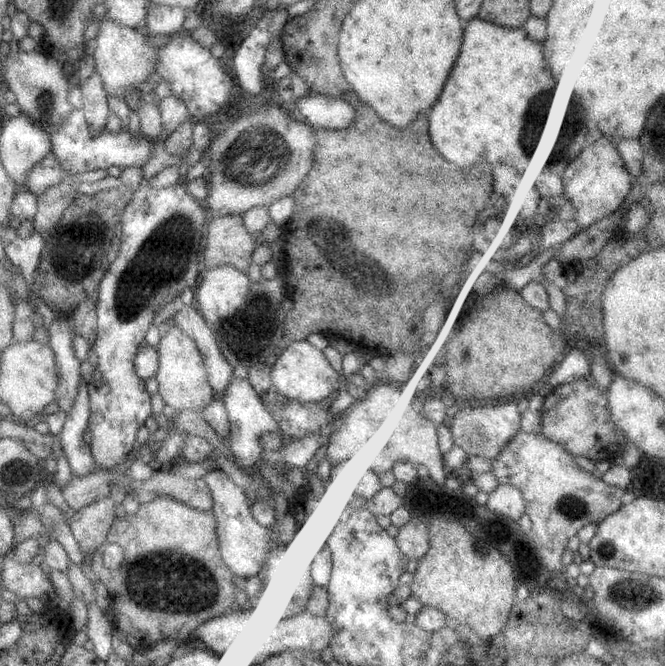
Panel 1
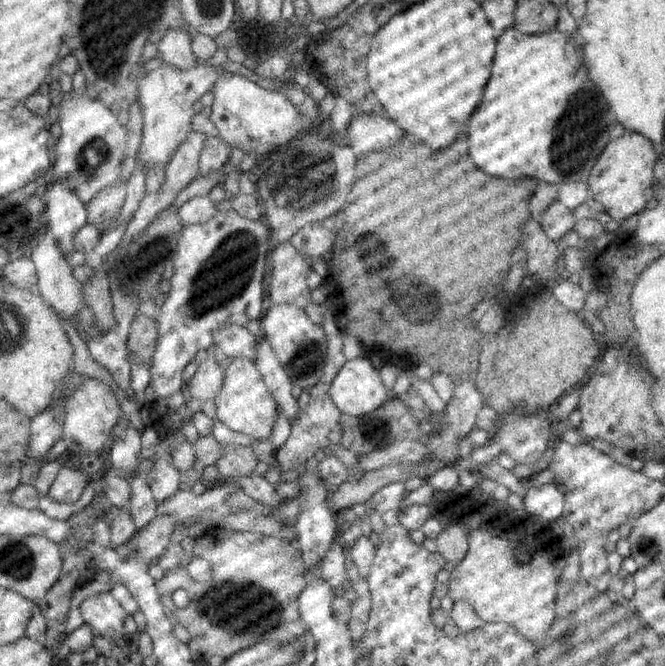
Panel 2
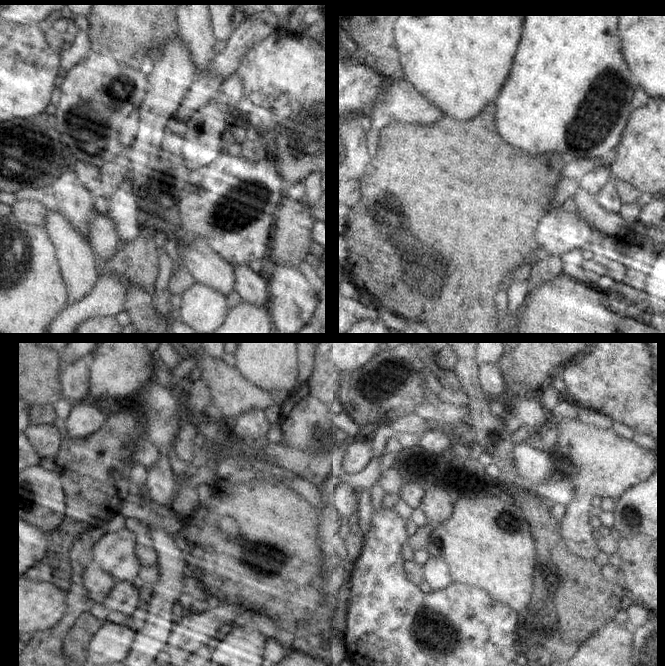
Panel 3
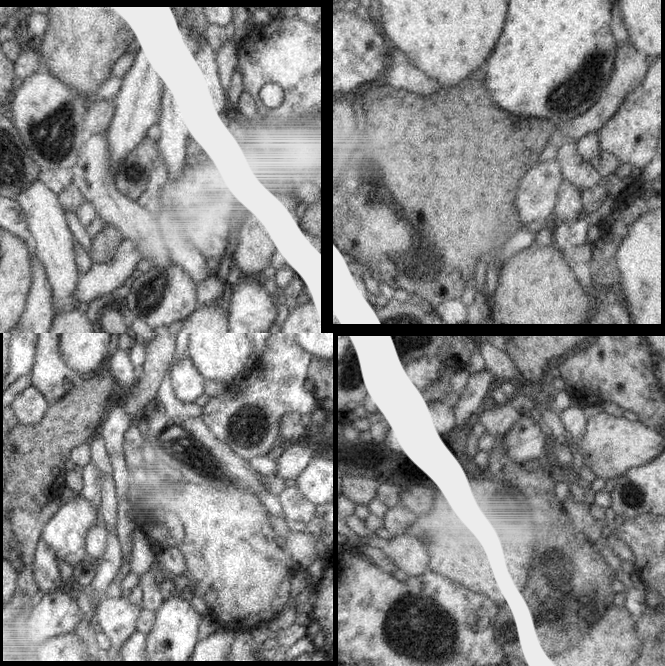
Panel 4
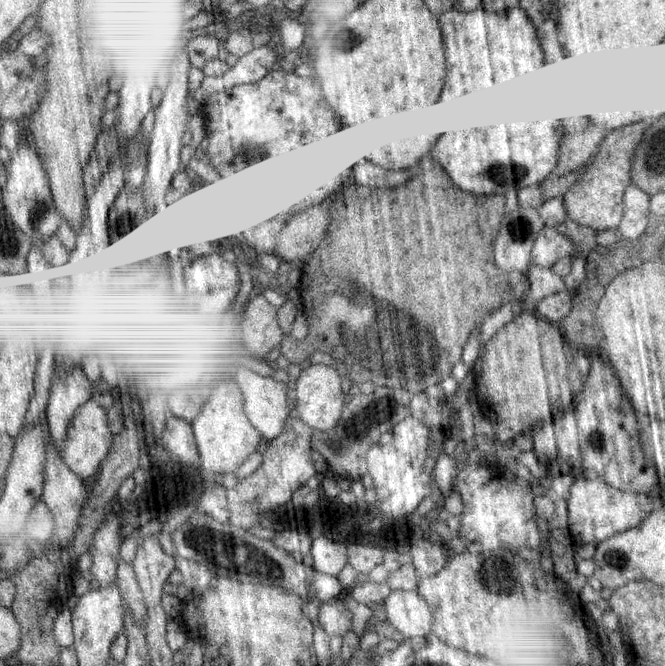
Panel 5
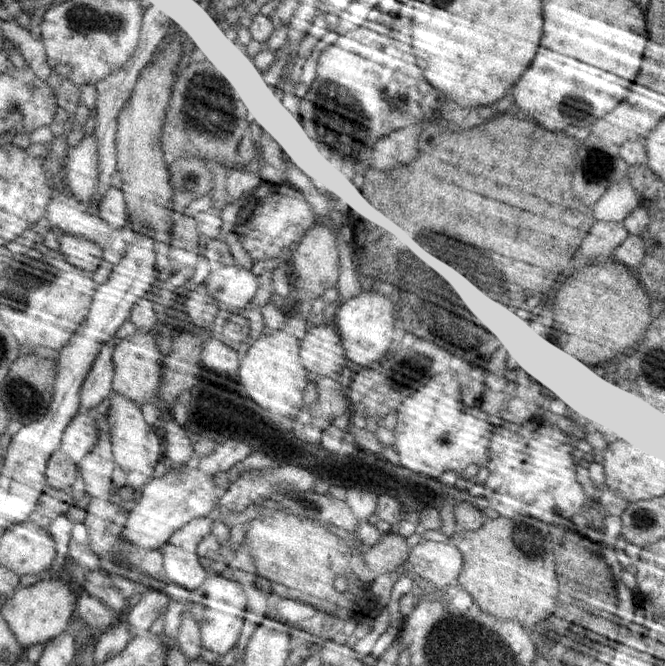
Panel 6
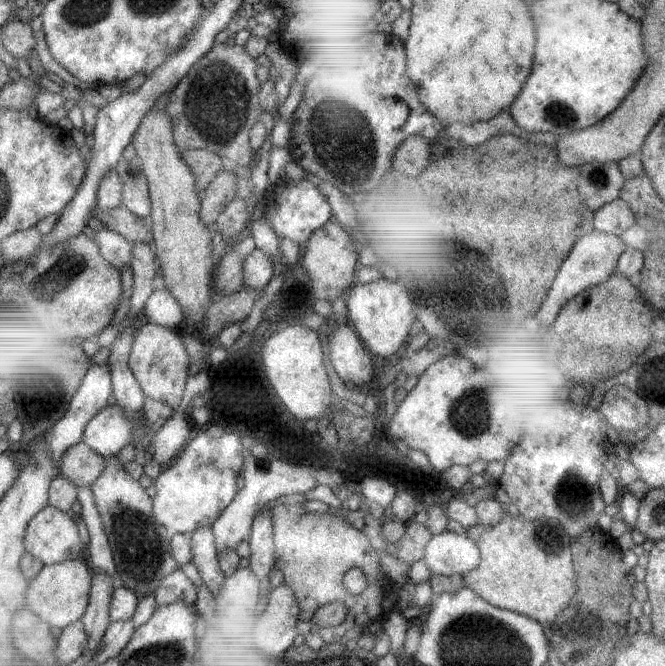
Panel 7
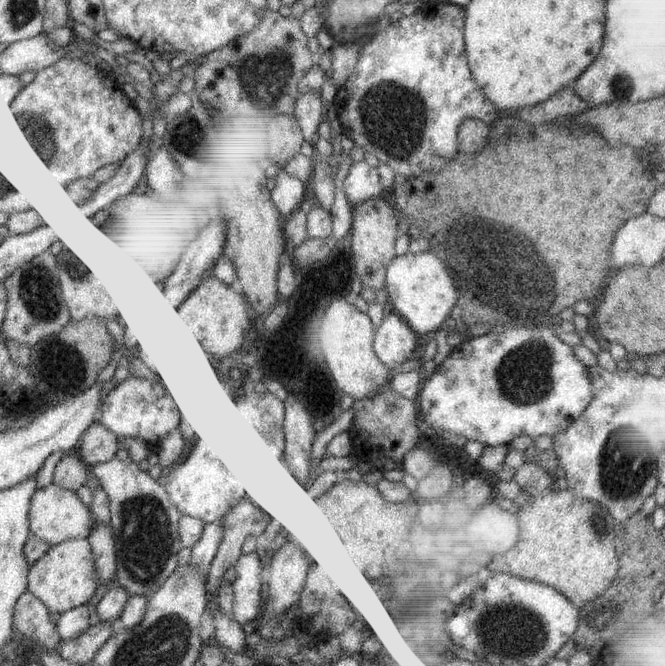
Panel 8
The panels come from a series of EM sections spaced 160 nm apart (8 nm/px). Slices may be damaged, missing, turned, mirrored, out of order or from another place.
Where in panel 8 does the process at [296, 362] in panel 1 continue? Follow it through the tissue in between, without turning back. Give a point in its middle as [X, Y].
[417, 287]

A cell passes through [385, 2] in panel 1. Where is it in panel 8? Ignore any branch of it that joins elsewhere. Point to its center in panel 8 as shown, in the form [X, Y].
[535, 24]

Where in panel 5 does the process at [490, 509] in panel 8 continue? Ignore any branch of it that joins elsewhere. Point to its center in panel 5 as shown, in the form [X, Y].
[405, 610]

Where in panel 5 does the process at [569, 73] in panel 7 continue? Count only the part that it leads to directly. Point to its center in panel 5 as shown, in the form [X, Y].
[505, 134]

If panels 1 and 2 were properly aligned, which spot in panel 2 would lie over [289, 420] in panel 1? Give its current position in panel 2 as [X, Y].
[338, 439]

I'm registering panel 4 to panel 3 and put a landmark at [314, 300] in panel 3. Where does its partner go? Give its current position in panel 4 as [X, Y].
[267, 301]

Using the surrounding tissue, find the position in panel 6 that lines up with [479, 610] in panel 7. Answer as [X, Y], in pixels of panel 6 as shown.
[472, 618]

